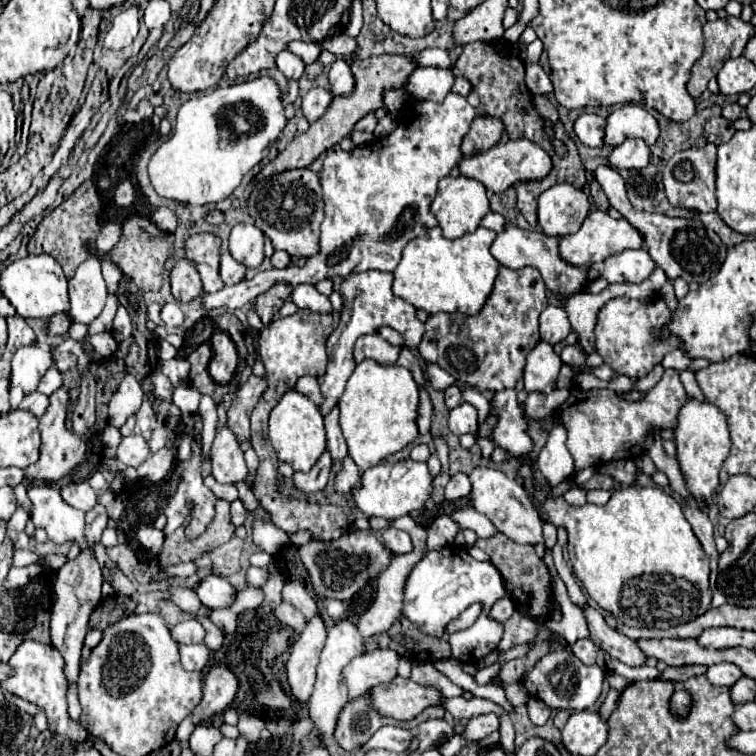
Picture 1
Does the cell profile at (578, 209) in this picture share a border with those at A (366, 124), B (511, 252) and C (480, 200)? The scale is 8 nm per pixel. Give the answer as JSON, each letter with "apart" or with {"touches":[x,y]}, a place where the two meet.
{"A":"apart","B":{"touches":[548,234]},"C":"apart"}

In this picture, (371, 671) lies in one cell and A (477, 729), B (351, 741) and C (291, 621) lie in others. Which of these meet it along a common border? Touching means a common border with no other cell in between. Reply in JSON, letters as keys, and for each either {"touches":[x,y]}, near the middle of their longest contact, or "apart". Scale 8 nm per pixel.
{"A":"apart","B":{"touches":[357,696]},"C":"apart"}

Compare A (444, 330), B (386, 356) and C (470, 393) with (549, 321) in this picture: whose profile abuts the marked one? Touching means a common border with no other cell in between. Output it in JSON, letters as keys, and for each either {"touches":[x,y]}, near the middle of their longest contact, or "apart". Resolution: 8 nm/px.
{"A":{"touches":[539,322]},"B":"apart","C":"apart"}

